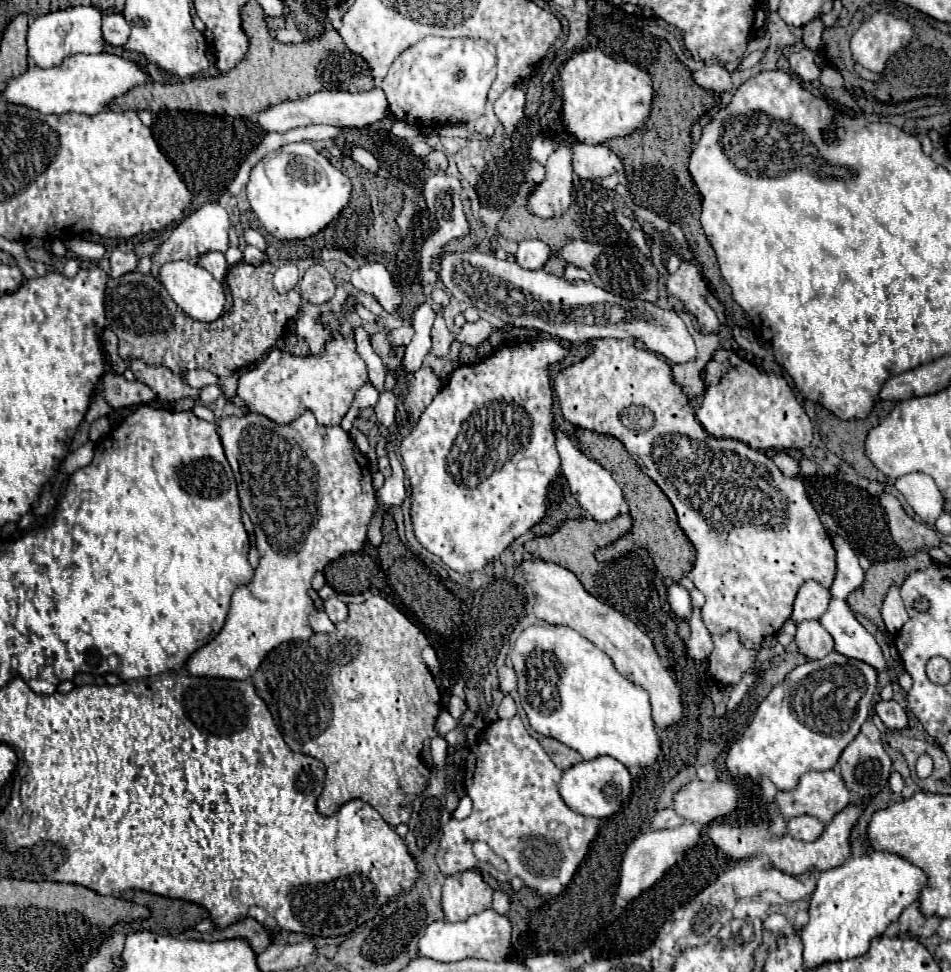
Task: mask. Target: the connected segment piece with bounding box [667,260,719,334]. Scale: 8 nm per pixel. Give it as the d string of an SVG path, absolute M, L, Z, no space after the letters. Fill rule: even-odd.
M681 260L679 270L671 274L667 280L667 290L675 298L679 298L685 304L685 310L691 312L699 320L703 334L715 334L719 330L717 314L705 300L705 296L711 290L707 282L703 280L701 270L695 264Z

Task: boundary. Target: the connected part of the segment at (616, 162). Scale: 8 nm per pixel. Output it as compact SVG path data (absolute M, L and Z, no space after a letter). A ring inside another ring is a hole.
M597 144L597 146L575 146L573 150L573 166L575 174L579 178L607 178L615 172L623 174L625 166L623 160L607 146Z

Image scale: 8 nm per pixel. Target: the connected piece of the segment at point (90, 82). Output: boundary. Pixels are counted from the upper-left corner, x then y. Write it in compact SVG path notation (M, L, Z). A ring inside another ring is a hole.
M75 54L63 60L61 66L55 68L37 68L29 66L25 74L7 82L3 96L9 102L29 106L43 114L65 114L65 112L81 112L81 114L99 114L109 108L111 100L127 94L129 90L149 82L149 74L143 72L133 60L117 56L117 54Z

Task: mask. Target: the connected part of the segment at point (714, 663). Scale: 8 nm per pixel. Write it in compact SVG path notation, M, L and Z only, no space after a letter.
M735 632L713 636L713 644L709 674L719 684L735 686L749 668L755 668L755 650L747 650Z

